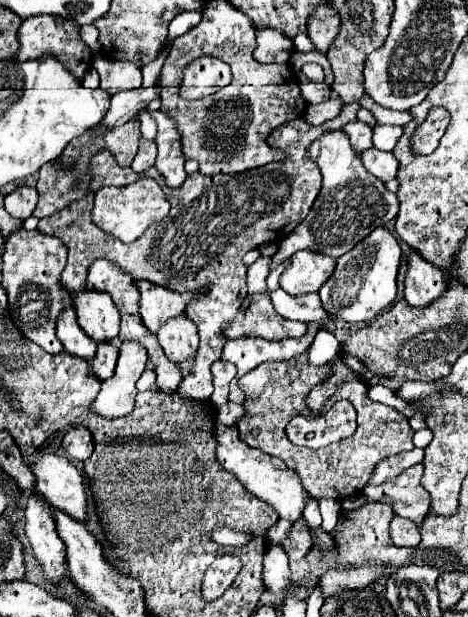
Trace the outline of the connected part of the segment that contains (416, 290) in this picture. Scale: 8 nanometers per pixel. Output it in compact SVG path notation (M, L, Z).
M413 254L409 258L409 270L405 278L405 300L411 306L425 308L449 290L443 270L429 264L421 256Z

